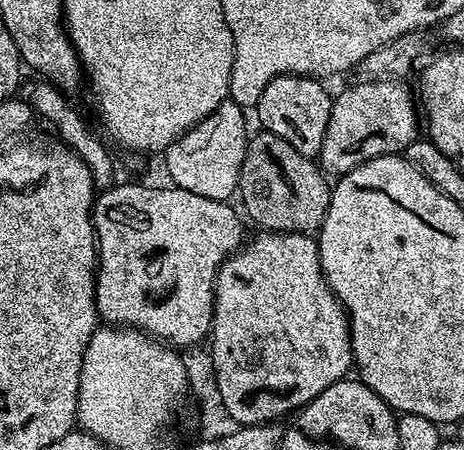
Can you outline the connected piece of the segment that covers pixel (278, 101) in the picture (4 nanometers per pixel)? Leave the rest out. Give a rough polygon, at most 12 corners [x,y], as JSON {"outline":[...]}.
{"outline":[[271,77],[254,107],[267,132],[315,158],[333,98],[314,77]]}

